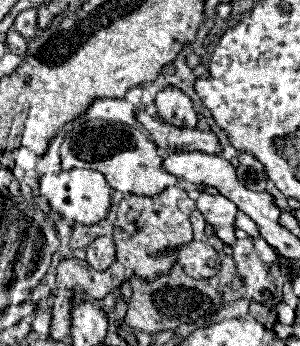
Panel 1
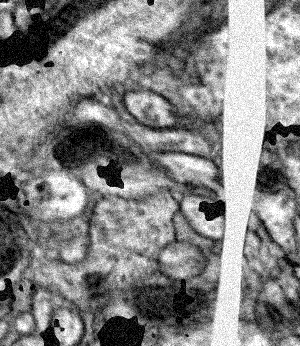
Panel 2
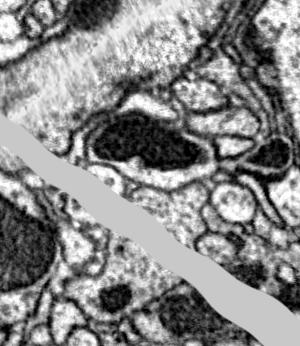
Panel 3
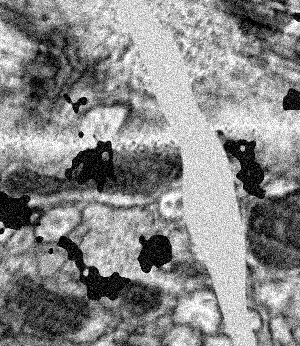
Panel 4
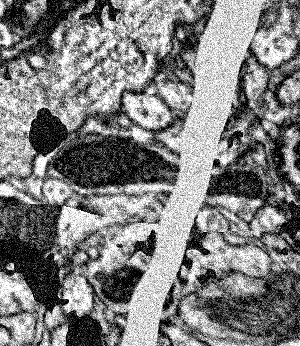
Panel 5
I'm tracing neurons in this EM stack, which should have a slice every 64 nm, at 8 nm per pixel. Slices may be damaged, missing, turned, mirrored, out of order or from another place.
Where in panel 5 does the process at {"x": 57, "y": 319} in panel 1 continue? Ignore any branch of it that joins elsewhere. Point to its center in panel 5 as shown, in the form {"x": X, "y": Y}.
{"x": 77, "y": 298}

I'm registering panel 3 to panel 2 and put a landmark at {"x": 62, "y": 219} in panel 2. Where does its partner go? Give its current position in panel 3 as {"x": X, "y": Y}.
{"x": 85, "y": 231}

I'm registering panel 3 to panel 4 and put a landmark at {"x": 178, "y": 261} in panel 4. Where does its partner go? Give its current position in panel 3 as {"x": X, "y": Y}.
{"x": 83, "y": 266}

